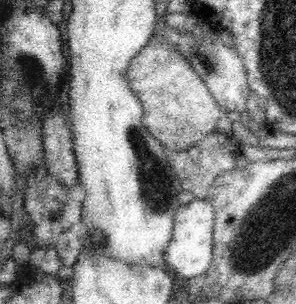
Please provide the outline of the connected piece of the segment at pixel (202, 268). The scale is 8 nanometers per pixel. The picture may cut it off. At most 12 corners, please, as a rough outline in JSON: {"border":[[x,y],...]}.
{"border":[[182,205],[164,261],[178,276],[206,272],[214,206]]}

